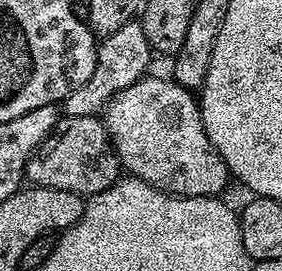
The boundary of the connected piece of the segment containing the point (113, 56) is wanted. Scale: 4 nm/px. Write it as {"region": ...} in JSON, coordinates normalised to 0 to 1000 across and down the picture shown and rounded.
{"region":[[[465,74],[436,100],[422,100],[422,114],[408,114],[390,137],[355,140],[337,218],[337,262],[323,262],[323,292],[309,292],[309,306],[294,306],[294,321],[252,336],[252,351],[230,358],[227,428],[348,428],[401,369],[411,343],[465,321],[465,306],[479,306],[532,266],[528,210],[535,214],[535,185],[521,159],[521,129],[507,129],[496,74]]]}

